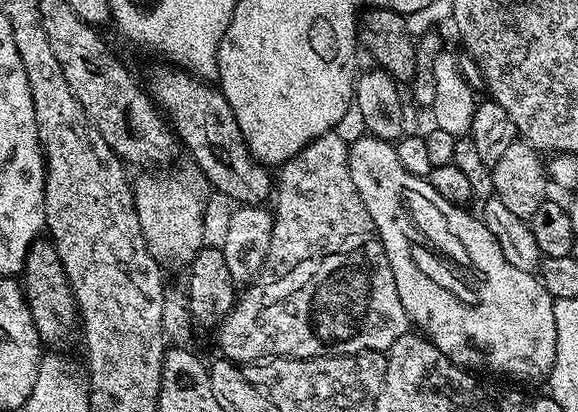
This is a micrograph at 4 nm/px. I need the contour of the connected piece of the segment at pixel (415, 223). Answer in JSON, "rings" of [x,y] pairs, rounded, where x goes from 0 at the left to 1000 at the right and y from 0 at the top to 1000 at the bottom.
{"rings":[[[623,325],[616,342],[607,342],[602,391],[606,432],[612,432],[612,451],[619,451],[619,471],[626,471],[626,490],[633,490],[633,510],[640,510],[640,529],[675,626],[689,723],[696,723],[708,779],[772,869],[804,898],[860,903],[886,922],[939,925],[958,888],[962,803],[958,731],[933,677],[875,636],[834,532],[817,527],[808,502],[772,490],[735,430],[709,422],[689,393],[689,374],[673,342]]]}

